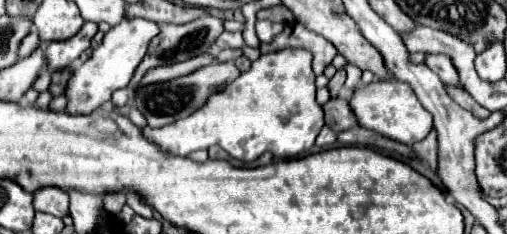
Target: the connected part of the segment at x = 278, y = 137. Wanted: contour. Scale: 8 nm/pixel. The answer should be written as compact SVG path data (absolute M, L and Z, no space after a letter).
M278 50L262 54L230 86L212 94L208 102L190 118L162 128L144 128L144 136L168 150L168 154L188 156L212 144L224 148L232 158L252 162L266 150L276 158L296 158L306 154L324 126L324 112L316 102L312 54L308 50Z

